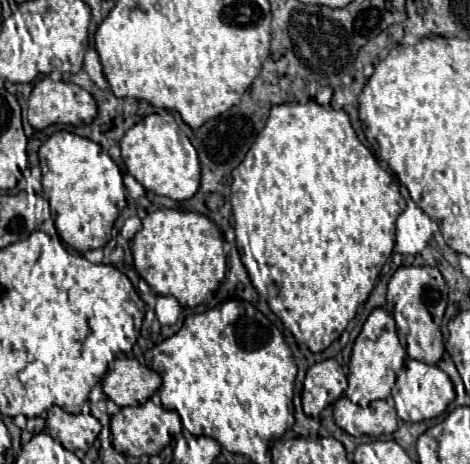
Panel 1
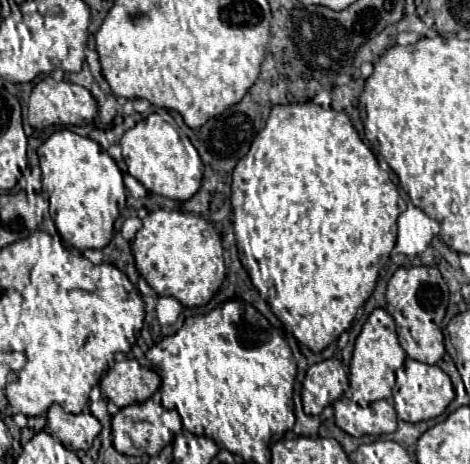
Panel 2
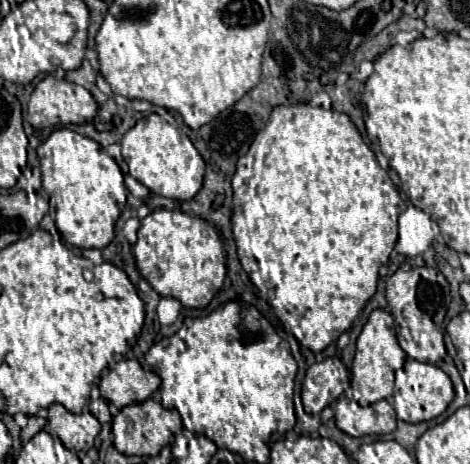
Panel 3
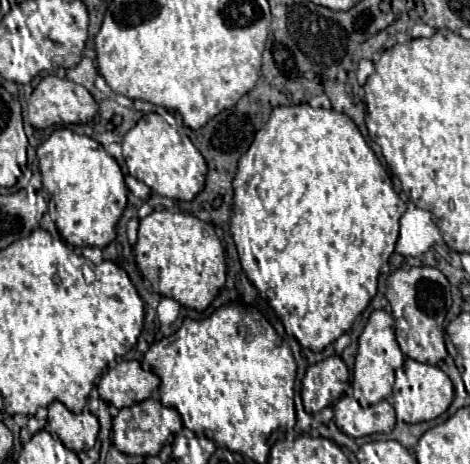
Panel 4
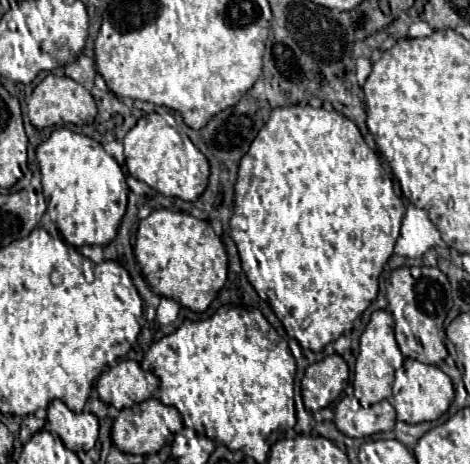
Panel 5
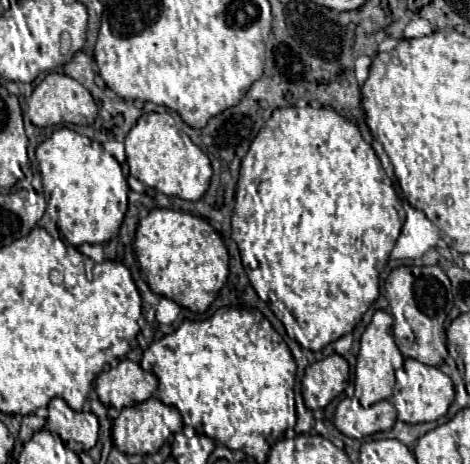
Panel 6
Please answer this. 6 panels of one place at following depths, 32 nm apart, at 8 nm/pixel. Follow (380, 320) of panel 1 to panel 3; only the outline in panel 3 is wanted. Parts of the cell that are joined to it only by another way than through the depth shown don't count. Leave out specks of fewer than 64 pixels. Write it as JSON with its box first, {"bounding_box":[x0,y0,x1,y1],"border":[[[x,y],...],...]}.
{"bounding_box":[352,310,406,406],"border":[[[374,310],[368,322],[362,328],[362,334],[356,340],[356,354],[352,362],[352,394],[360,406],[374,404],[378,400],[390,398],[394,388],[395,372],[400,369],[406,360],[406,354],[398,344],[396,337],[396,322],[390,312]]]}

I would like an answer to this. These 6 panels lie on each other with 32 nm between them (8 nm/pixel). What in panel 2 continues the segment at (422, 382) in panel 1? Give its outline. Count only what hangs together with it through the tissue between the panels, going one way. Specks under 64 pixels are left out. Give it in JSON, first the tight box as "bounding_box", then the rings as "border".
{"bounding_box":[393,358,454,422],"border":[[[406,358],[404,365],[396,371],[396,382],[393,388],[393,403],[397,417],[404,422],[422,422],[440,416],[446,406],[454,400],[454,386],[450,382],[450,376],[442,372],[438,366],[422,364],[418,360]]]}

